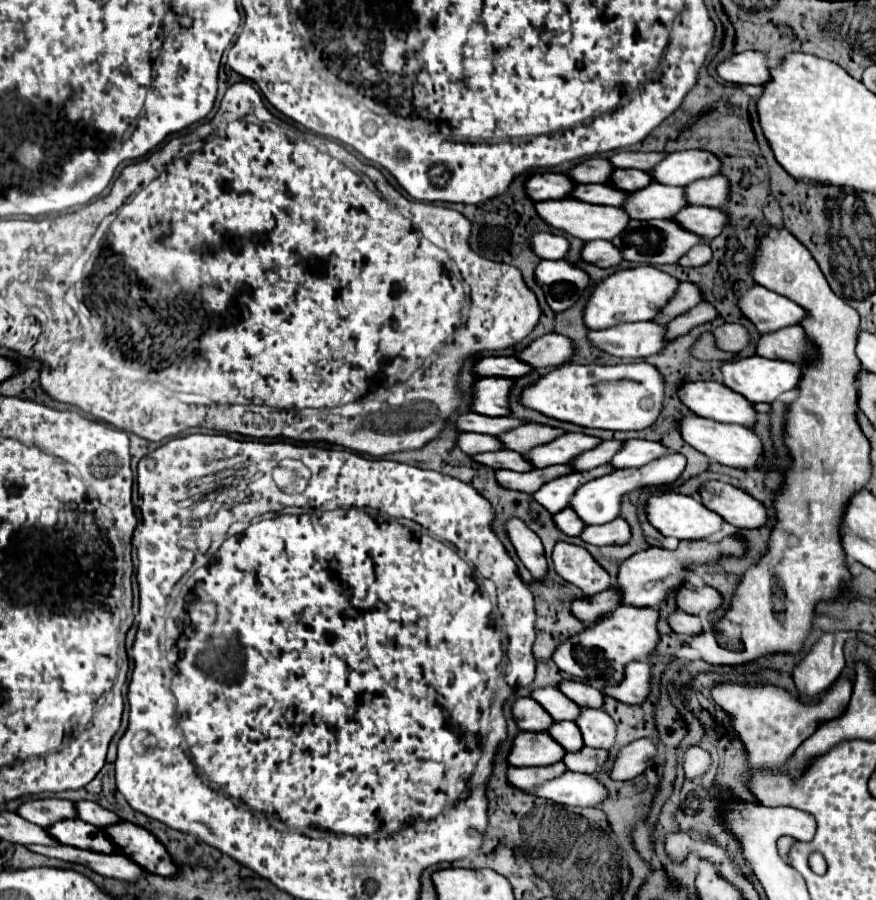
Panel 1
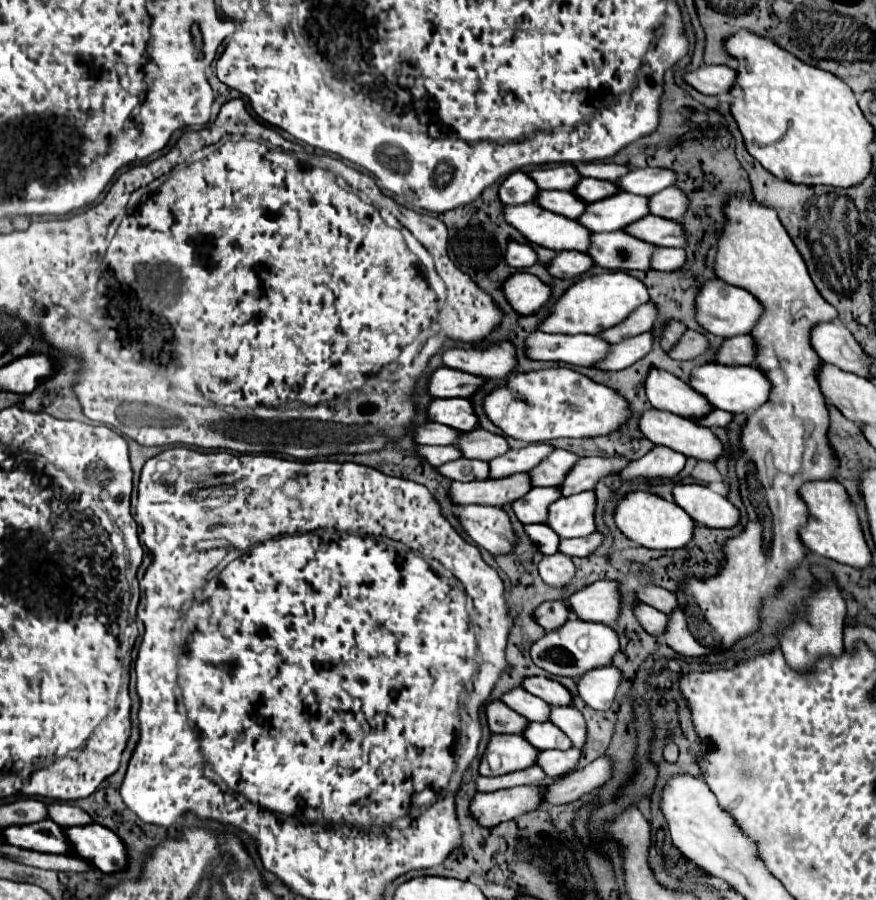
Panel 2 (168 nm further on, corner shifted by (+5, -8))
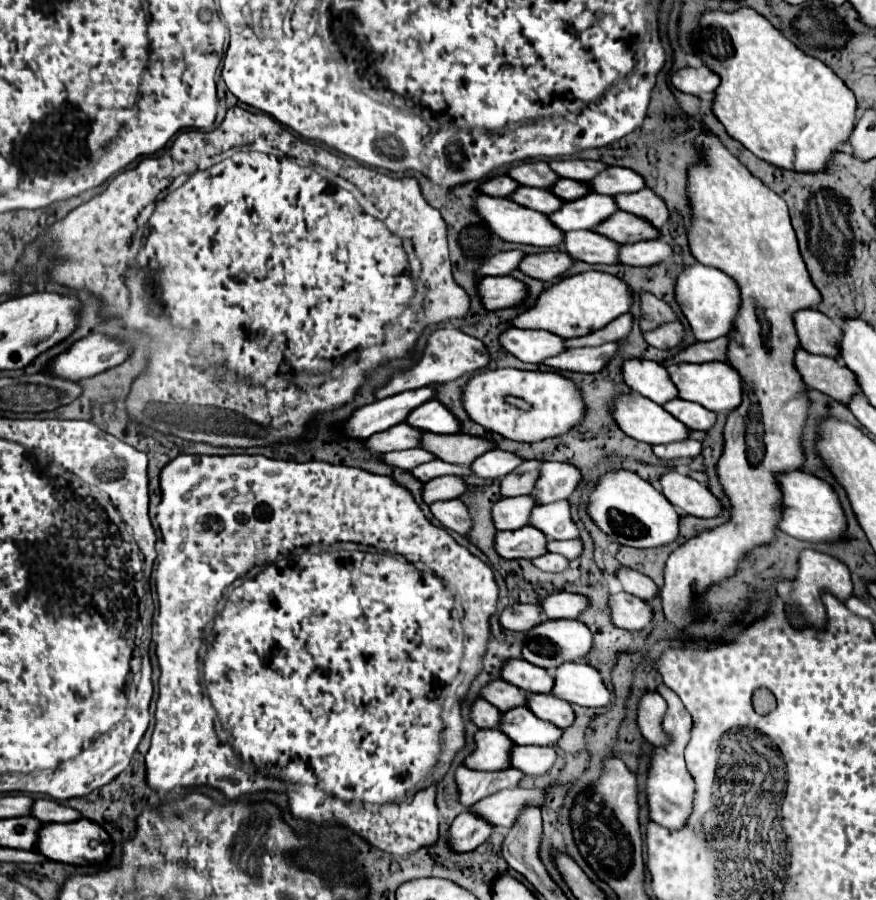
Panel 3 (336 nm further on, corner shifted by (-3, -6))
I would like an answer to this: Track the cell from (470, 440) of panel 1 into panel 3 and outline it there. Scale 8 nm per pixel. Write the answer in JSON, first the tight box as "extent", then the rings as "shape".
{"extent":[380,448,436,470],"shape":[[[412,448],[412,450],[400,450],[400,452],[388,452],[384,456],[380,456],[386,464],[396,466],[396,468],[404,468],[404,470],[412,470],[418,464],[430,462],[436,456],[432,452],[426,452],[424,448]]]}

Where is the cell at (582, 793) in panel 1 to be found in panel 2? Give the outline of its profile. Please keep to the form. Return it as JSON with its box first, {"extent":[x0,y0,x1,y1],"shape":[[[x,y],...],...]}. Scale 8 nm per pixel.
{"extent":[470,786,544,828],"shape":[[[514,786],[490,794],[476,794],[470,802],[470,816],[482,828],[494,828],[500,822],[536,810],[544,790],[544,786]]]}

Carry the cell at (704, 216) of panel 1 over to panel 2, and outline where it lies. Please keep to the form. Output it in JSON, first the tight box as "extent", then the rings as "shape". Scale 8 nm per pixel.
{"extent":[624,214,686,248],"shape":[[[652,214],[628,224],[624,228],[626,234],[654,244],[654,246],[674,246],[674,248],[682,248],[682,242],[686,242],[682,238],[682,226],[678,226],[678,222],[674,220],[664,220],[664,218],[654,218]]]}

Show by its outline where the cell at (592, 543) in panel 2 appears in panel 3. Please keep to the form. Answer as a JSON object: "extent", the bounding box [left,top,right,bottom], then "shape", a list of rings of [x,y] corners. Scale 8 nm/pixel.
{"extent":[548,540,584,558],"shape":[[[552,540],[550,544],[548,544],[548,552],[558,552],[558,554],[562,554],[562,556],[566,556],[566,558],[578,558],[580,554],[582,554],[582,548],[584,548],[584,544],[582,544],[582,540]]]}

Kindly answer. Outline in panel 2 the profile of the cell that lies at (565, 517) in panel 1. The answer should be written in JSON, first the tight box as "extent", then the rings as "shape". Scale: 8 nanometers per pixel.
{"extent":[524,524,560,556],"shape":[[[530,524],[530,526],[524,526],[524,532],[536,544],[538,552],[542,552],[544,556],[550,556],[550,554],[556,554],[558,552],[560,538],[546,524]]]}

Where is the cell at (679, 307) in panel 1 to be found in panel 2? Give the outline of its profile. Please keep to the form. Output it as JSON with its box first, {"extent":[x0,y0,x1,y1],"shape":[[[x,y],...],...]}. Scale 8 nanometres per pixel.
{"extent":[598,302,656,344],"shape":[[[646,302],[642,306],[638,306],[628,318],[624,318],[618,326],[612,326],[610,330],[602,330],[598,336],[604,340],[604,342],[610,342],[610,344],[616,344],[616,342],[622,342],[626,338],[632,338],[632,336],[638,336],[642,332],[648,332],[652,328],[656,320],[656,306]]]}

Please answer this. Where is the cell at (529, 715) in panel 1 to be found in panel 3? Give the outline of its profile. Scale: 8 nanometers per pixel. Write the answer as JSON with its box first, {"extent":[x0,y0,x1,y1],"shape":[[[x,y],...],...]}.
{"extent":[472,698,502,728],"shape":[[[478,698],[472,706],[472,720],[478,728],[498,728],[498,724],[502,722],[502,712],[494,708],[494,704],[490,704],[488,700]]]}

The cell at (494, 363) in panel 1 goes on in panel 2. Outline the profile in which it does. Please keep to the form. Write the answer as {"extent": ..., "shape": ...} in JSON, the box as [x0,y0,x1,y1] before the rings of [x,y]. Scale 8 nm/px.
{"extent":[428,366,484,398],"shape":[[[442,366],[434,370],[428,378],[428,394],[432,398],[454,398],[454,396],[468,398],[482,384],[484,384],[484,378],[474,378],[472,374],[446,370]]]}

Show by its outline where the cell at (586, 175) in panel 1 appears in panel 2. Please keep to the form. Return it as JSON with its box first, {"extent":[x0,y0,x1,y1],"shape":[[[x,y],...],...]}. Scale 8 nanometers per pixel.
{"extent":[528,164,580,190],"shape":[[[564,164],[556,168],[536,168],[530,170],[528,176],[536,182],[540,190],[572,190],[580,180],[580,174],[572,164]]]}

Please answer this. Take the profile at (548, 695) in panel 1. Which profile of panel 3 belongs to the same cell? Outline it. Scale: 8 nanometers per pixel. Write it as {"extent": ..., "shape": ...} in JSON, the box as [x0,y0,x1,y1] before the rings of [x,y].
{"extent":[482,680,528,712],"shape":[[[494,680],[494,682],[490,682],[482,690],[482,698],[486,698],[490,704],[494,704],[496,708],[500,708],[502,712],[506,712],[506,708],[528,706],[526,694],[520,688],[516,688],[510,682],[506,682],[506,680]]]}

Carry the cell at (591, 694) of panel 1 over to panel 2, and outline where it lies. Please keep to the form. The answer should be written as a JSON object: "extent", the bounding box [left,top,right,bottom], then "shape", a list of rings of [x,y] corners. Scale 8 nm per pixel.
{"extent":[520,676,572,706],"shape":[[[530,676],[520,684],[526,692],[542,698],[550,706],[570,706],[572,696],[570,692],[556,680],[550,678],[540,678],[540,676]]]}

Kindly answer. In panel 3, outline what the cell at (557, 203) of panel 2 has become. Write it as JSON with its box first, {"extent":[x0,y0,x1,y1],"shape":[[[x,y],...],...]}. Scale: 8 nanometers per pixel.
{"extent":[512,186,562,214],"shape":[[[520,186],[512,196],[514,202],[526,206],[526,208],[534,208],[538,212],[550,214],[550,212],[558,212],[558,208],[562,208],[562,198],[554,196],[550,190],[544,188],[530,188],[530,186]]]}

